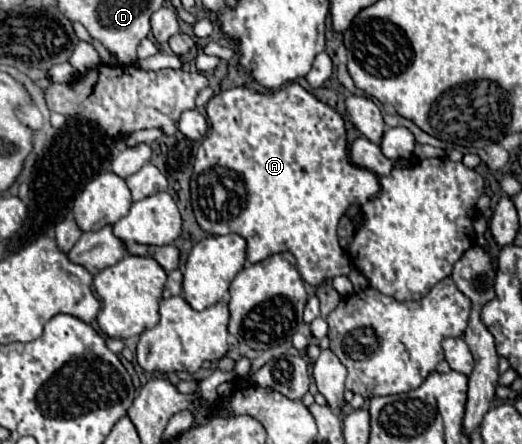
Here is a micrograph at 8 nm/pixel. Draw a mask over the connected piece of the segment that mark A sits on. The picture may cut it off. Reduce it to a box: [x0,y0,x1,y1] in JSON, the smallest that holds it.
[190,82,380,286]

